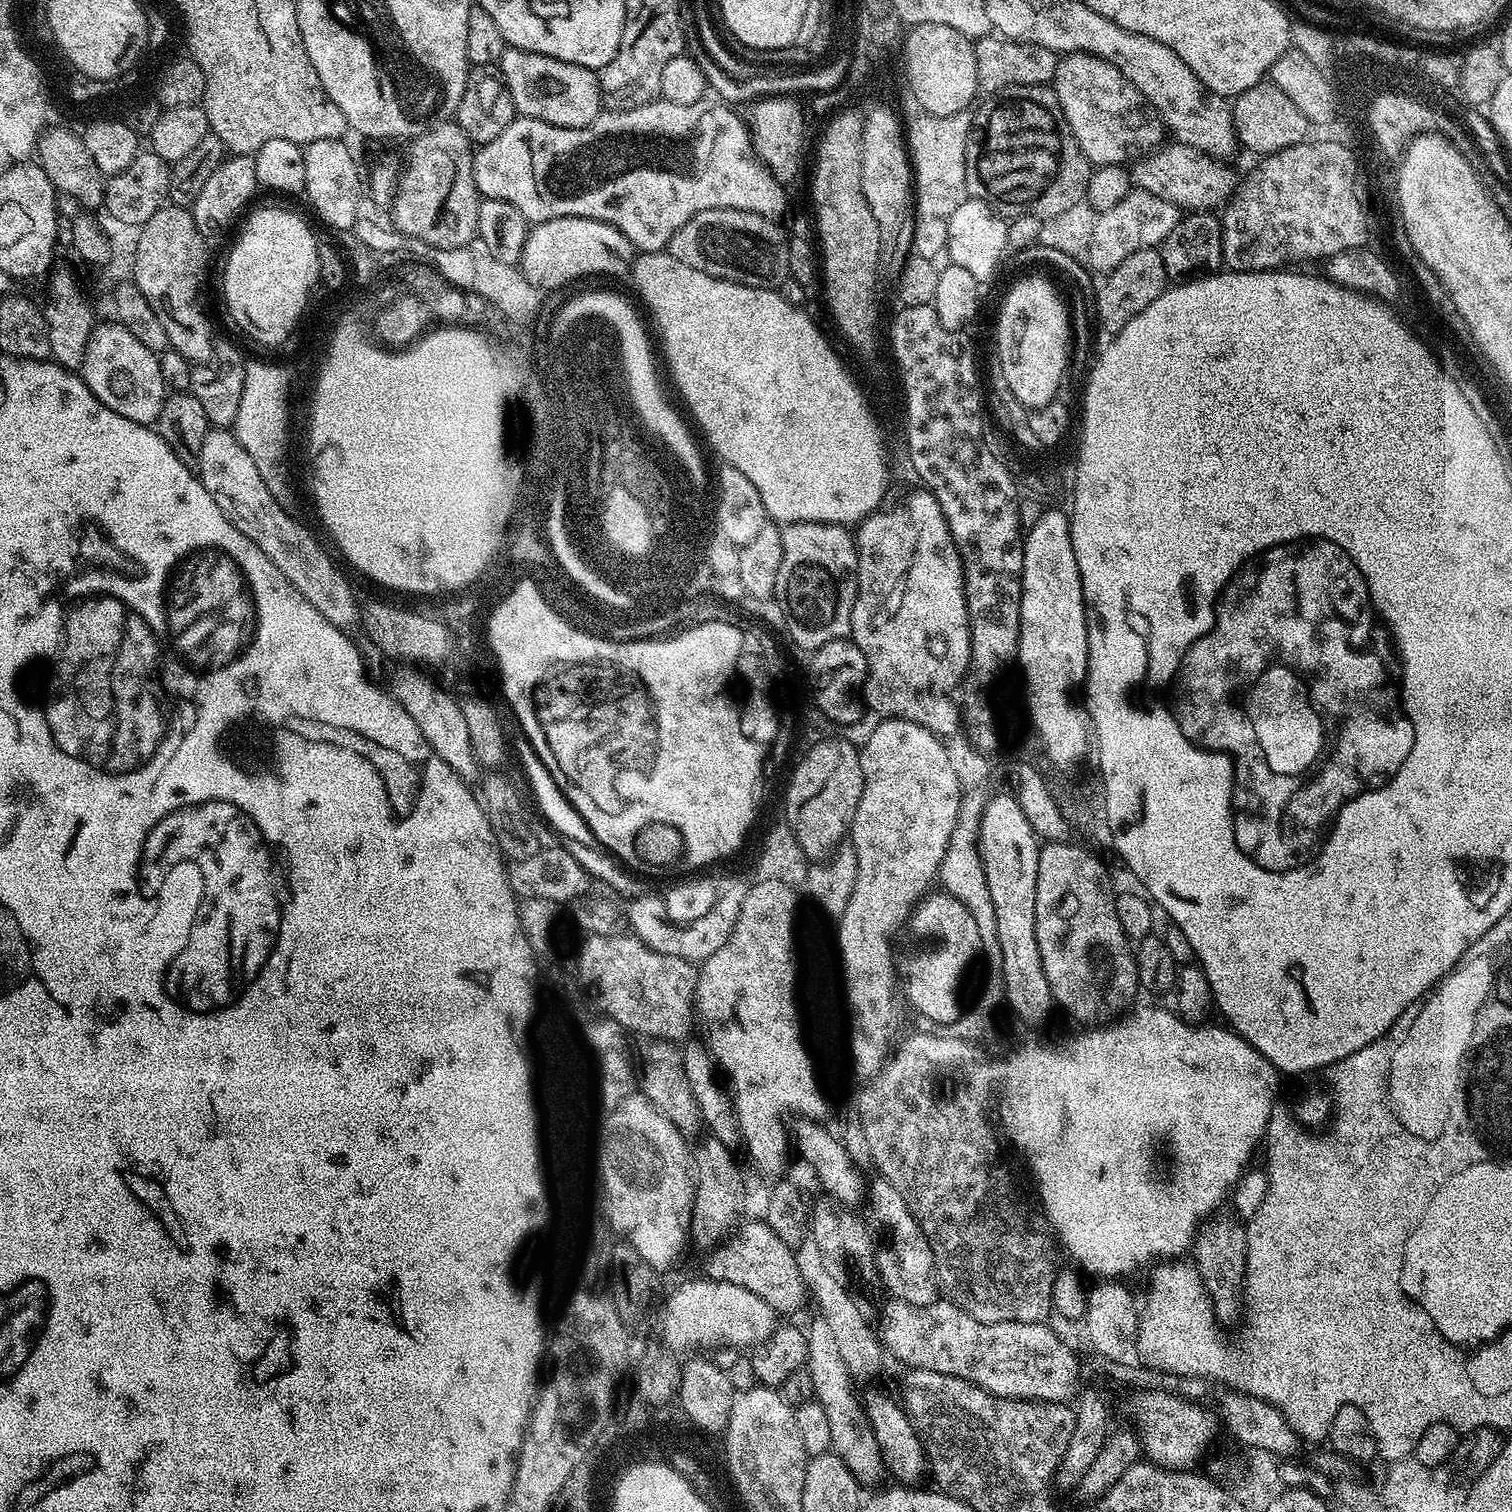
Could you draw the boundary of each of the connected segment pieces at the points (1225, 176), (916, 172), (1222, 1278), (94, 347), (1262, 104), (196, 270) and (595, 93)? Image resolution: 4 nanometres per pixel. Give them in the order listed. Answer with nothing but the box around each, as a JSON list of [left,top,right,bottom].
[[1130,142,1238,210],[906,110,974,218],[1194,1220,1250,1325],[78,322,166,425],[1231,82,1310,157],[132,202,214,365],[498,46,602,128]]

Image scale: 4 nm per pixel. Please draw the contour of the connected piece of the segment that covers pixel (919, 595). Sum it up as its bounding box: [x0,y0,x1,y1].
[851,490,970,738]

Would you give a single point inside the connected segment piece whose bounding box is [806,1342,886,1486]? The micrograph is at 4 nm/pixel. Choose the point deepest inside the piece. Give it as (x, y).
(851, 1437)

